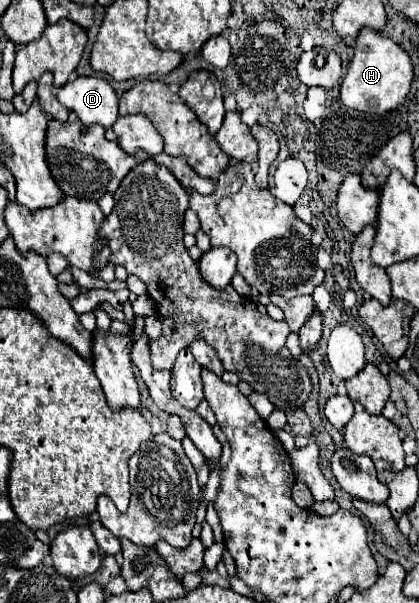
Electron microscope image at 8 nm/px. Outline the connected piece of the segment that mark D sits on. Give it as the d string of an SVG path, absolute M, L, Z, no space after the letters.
M77 76L59 88L57 98L65 108L73 110L83 124L101 124L109 128L119 116L117 92L105 78Z

